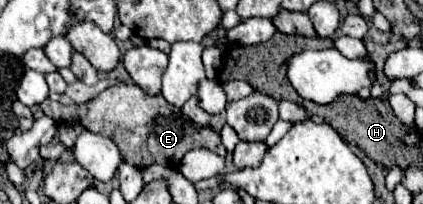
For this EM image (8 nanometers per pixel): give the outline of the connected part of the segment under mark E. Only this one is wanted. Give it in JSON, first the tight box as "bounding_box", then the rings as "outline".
{"bounding_box":[41,85,227,169],"outline":[[[115,85],[105,89],[101,95],[95,99],[83,103],[83,105],[71,105],[65,107],[57,101],[45,99],[41,105],[45,115],[53,117],[57,123],[59,121],[79,121],[85,129],[93,133],[101,133],[107,137],[113,137],[117,141],[123,161],[137,167],[145,169],[153,163],[177,169],[183,155],[191,149],[205,147],[215,153],[223,149],[223,155],[227,153],[225,147],[221,147],[221,137],[215,133],[211,127],[197,127],[193,121],[189,121],[181,109],[175,105],[169,105],[161,95],[147,95],[139,85]]]}

